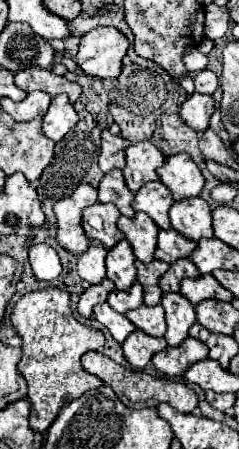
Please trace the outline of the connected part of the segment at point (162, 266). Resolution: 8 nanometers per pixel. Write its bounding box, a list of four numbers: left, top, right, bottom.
[135,261,167,305]

